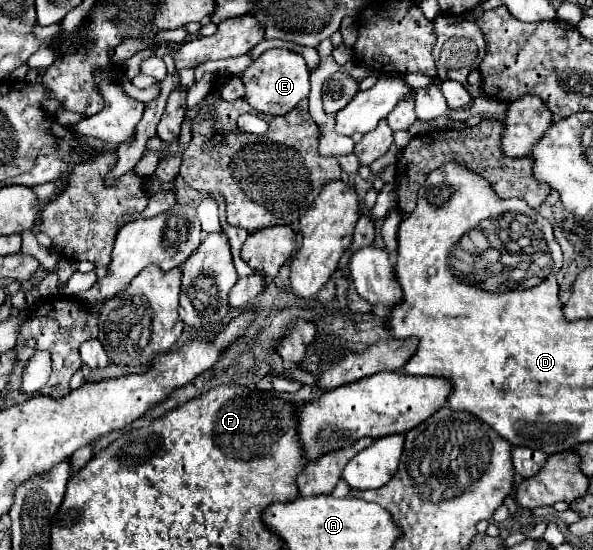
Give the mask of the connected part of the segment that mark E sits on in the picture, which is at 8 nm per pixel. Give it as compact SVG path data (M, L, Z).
M270 49L264 51L248 69L242 71L240 79L244 83L244 99L262 115L284 115L292 111L310 93L310 71L302 55L290 49Z

